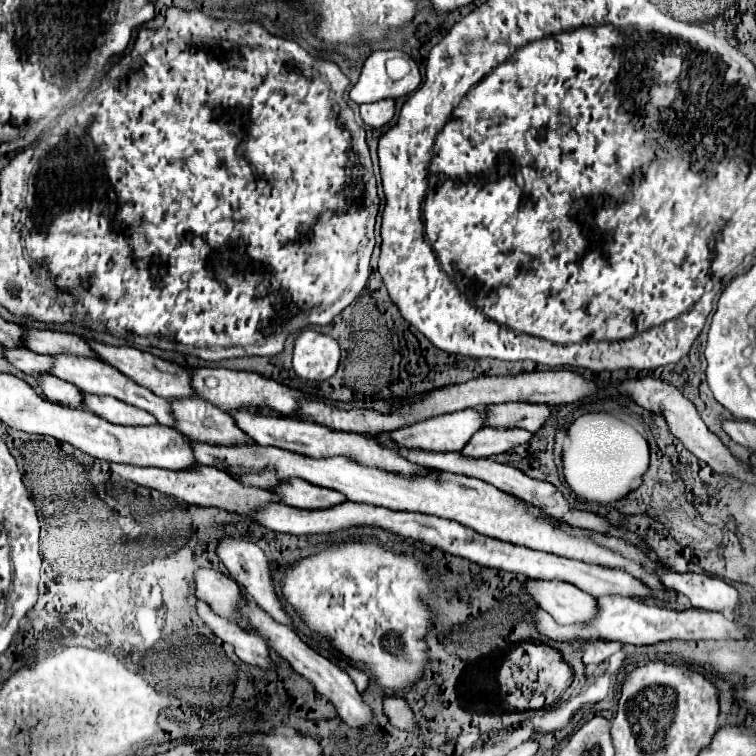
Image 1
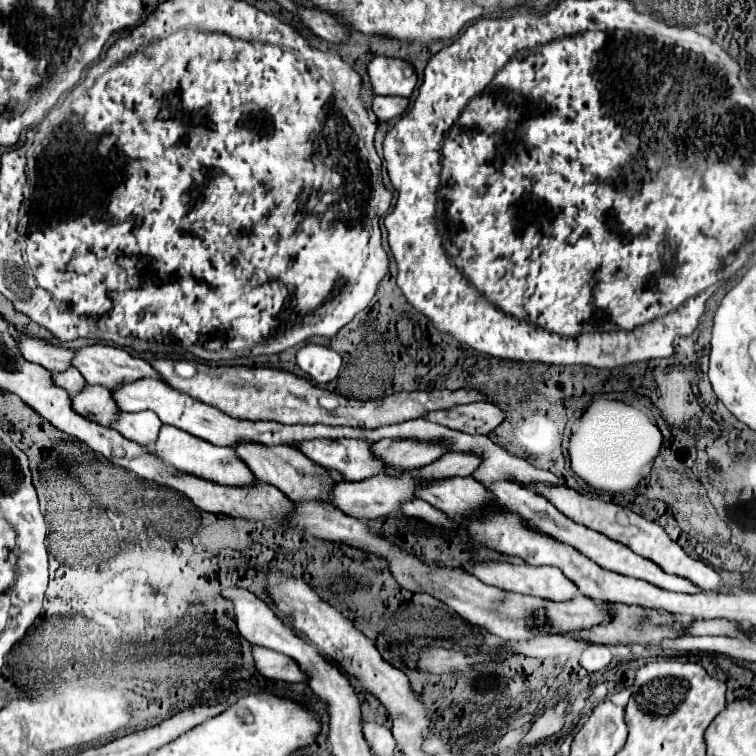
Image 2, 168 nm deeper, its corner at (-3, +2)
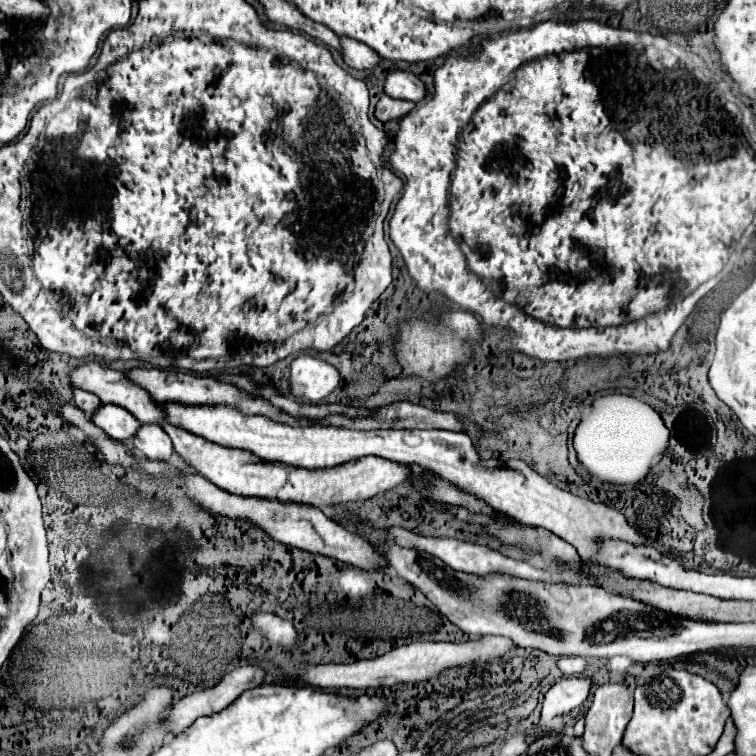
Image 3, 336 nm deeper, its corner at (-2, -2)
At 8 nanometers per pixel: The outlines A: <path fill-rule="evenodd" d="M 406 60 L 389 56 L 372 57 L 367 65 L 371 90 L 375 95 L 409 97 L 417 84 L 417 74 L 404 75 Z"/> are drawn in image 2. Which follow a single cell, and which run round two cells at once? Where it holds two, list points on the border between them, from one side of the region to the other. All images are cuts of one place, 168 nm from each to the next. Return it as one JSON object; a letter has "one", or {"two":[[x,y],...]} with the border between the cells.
{"A":"one"}

